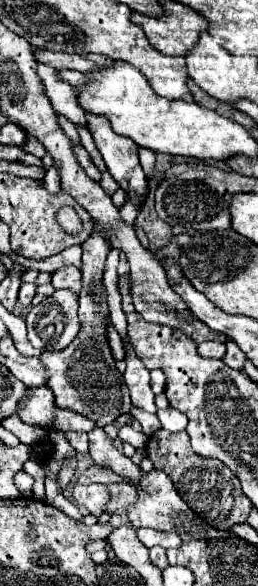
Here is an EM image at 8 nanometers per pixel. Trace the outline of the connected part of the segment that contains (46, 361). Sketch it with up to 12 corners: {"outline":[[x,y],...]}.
{"outline":[[104,235],[82,243],[80,331],[42,353],[60,409],[106,427],[130,393],[106,339]]}

